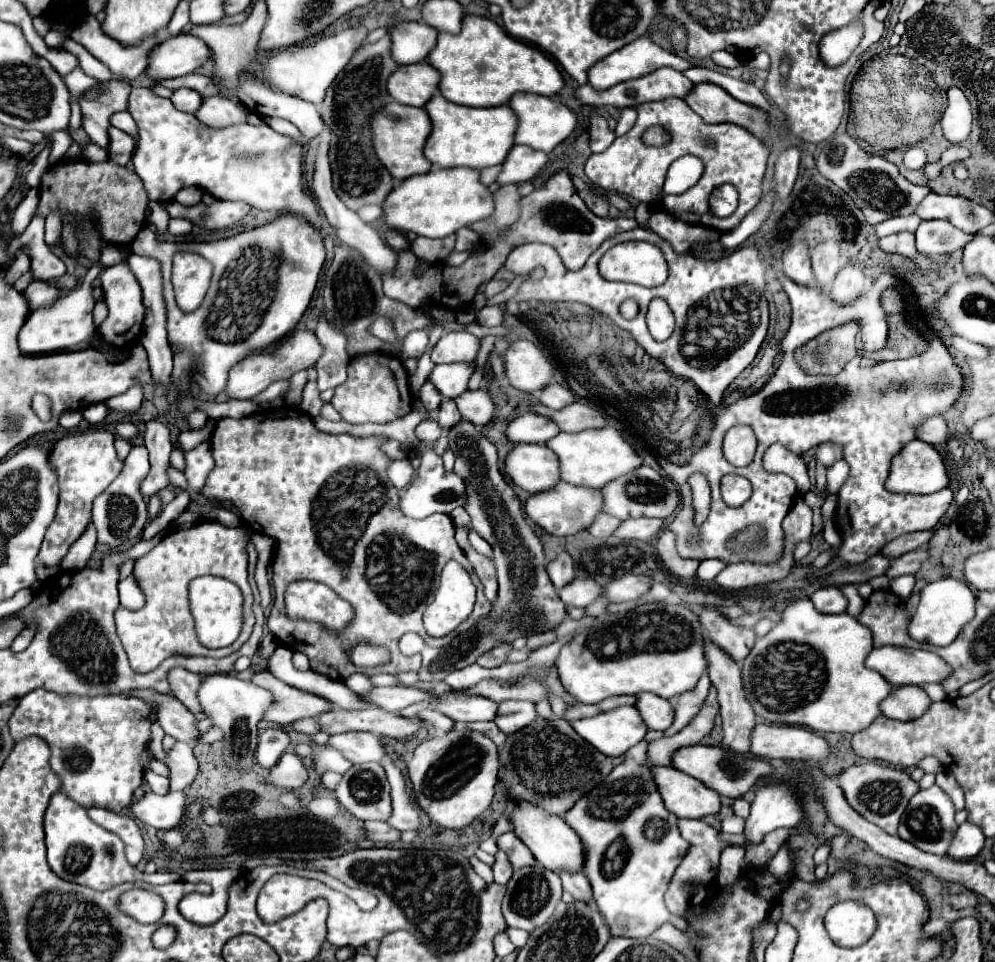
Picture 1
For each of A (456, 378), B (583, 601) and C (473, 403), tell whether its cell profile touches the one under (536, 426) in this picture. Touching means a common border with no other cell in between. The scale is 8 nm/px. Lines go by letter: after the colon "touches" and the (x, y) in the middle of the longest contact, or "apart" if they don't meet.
A: apart
B: apart
C: apart

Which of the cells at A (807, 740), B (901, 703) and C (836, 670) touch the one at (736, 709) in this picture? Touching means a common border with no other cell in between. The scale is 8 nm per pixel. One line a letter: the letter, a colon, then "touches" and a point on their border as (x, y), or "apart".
A: touches (751, 736)
B: apart
C: touches (746, 696)

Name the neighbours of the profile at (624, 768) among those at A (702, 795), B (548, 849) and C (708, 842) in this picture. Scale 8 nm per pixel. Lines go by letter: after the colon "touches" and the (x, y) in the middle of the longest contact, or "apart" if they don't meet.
A: touches (662, 796)
B: touches (580, 839)
C: touches (676, 868)

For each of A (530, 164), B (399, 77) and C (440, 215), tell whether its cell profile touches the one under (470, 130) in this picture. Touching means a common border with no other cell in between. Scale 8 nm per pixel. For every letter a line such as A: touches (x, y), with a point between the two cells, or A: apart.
A: touches (507, 155)
B: touches (431, 99)
C: touches (457, 166)

